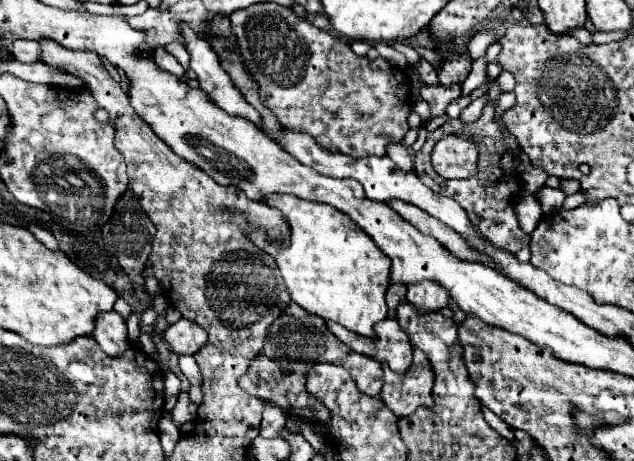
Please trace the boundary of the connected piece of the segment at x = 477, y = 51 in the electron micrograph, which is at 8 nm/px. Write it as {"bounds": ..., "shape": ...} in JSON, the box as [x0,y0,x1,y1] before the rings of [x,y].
{"bounds":[467,29,497,63],"shape":[[[487,29],[479,31],[479,33],[467,43],[467,55],[469,55],[471,63],[477,61],[479,57],[483,57],[483,51],[485,51],[491,43],[495,43],[495,41],[497,41],[497,35],[495,35],[493,31],[487,31]]]}

